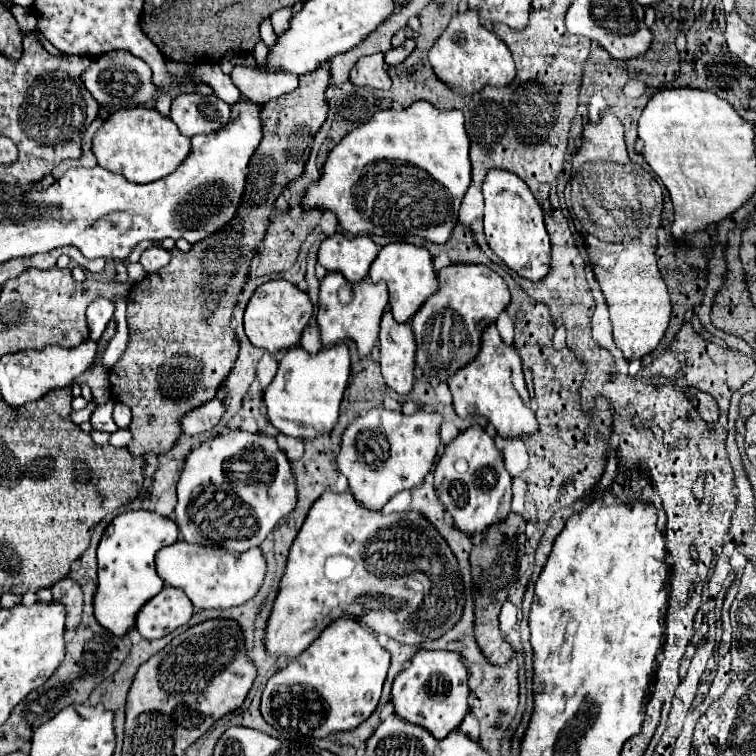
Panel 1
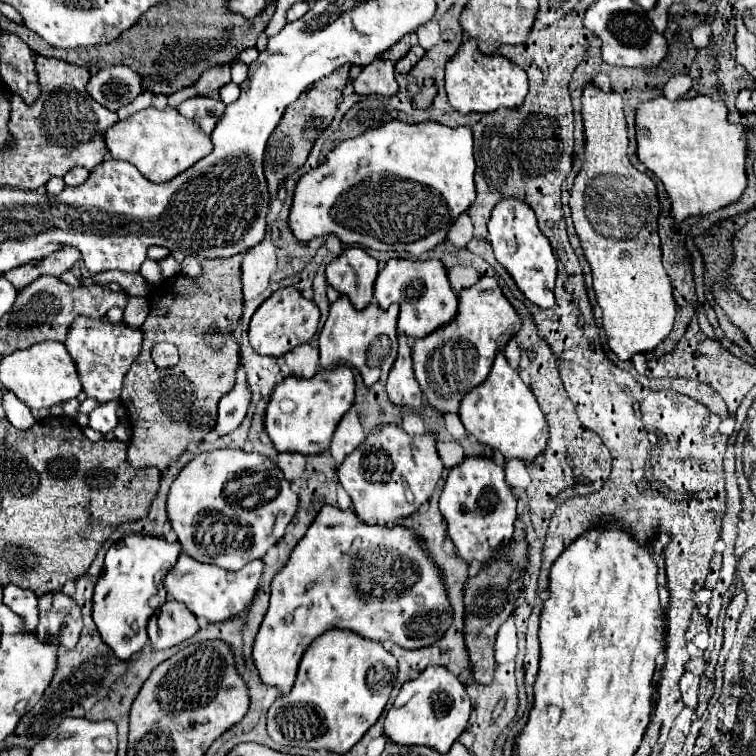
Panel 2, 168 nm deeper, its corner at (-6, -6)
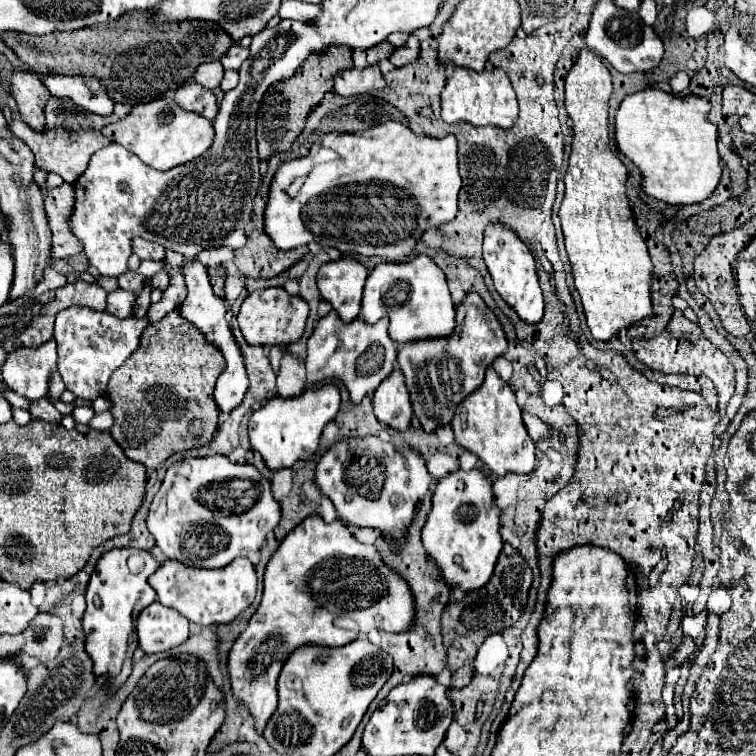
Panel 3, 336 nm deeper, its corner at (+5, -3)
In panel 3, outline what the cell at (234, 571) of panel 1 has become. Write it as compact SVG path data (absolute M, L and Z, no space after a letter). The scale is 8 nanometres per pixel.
M169 559L149 577L149 585L157 591L157 601L165 607L177 609L189 621L197 625L221 625L233 621L253 603L257 577L249 559L235 559L223 569L195 569Z

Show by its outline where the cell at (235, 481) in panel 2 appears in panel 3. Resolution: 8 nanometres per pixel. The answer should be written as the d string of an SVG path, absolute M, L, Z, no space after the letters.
M207 455L181 459L167 469L163 485L151 503L147 527L167 559L177 559L191 567L221 569L233 559L247 557L251 551L257 551L263 545L267 533L277 527L279 519L281 505L271 493L271 483L255 465L231 463L225 455Z

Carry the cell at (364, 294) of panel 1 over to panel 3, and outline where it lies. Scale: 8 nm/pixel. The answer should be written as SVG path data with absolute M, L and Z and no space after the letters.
M329 311L317 321L313 333L307 339L307 383L317 385L317 381L325 383L339 379L347 385L353 403L359 403L367 393L373 393L379 383L395 369L393 363L397 357L397 347L387 335L387 325L389 319L385 317L373 325L365 323L361 317L353 319L351 323L343 323L337 311Z

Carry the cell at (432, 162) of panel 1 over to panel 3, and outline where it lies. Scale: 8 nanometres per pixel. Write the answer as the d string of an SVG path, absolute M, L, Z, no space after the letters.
M385 121L377 127L369 127L367 131L361 131L361 133L329 133L319 143L315 143L311 147L307 157L285 161L279 167L279 171L275 173L271 191L269 191L267 211L265 211L265 233L273 239L275 247L281 247L281 249L295 249L295 247L307 245L311 241L319 241L323 245L339 249L343 255L365 255L365 257L377 255L377 257L385 257L387 261L405 261L405 257L411 255L411 251L419 243L421 235L429 227L439 227L457 215L459 189L461 189L461 177L459 177L459 169L457 169L457 139L455 139L455 135L447 135L443 139L435 139L429 135L419 137L407 125L395 123L395 121Z

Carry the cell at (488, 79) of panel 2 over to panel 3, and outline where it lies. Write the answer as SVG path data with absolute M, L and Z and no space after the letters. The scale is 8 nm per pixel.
M453 67L441 91L441 117L447 123L467 121L473 125L495 125L509 129L517 119L517 97L507 73L499 67L485 67L481 73L465 67Z

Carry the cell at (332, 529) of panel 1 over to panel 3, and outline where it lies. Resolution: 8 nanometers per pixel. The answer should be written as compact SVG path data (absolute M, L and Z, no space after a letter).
M309 515L301 521L279 545L267 563L265 571L265 589L261 605L255 615L249 619L247 629L235 641L235 647L229 653L229 675L233 695L249 707L257 729L263 733L265 723L277 709L277 677L285 659L293 649L317 643L327 647L341 647L355 641L361 635L367 635L371 629L403 633L409 631L415 623L415 597L409 583L391 569L379 555L375 545L363 545L349 533L347 525L341 521L325 523L319 515Z

